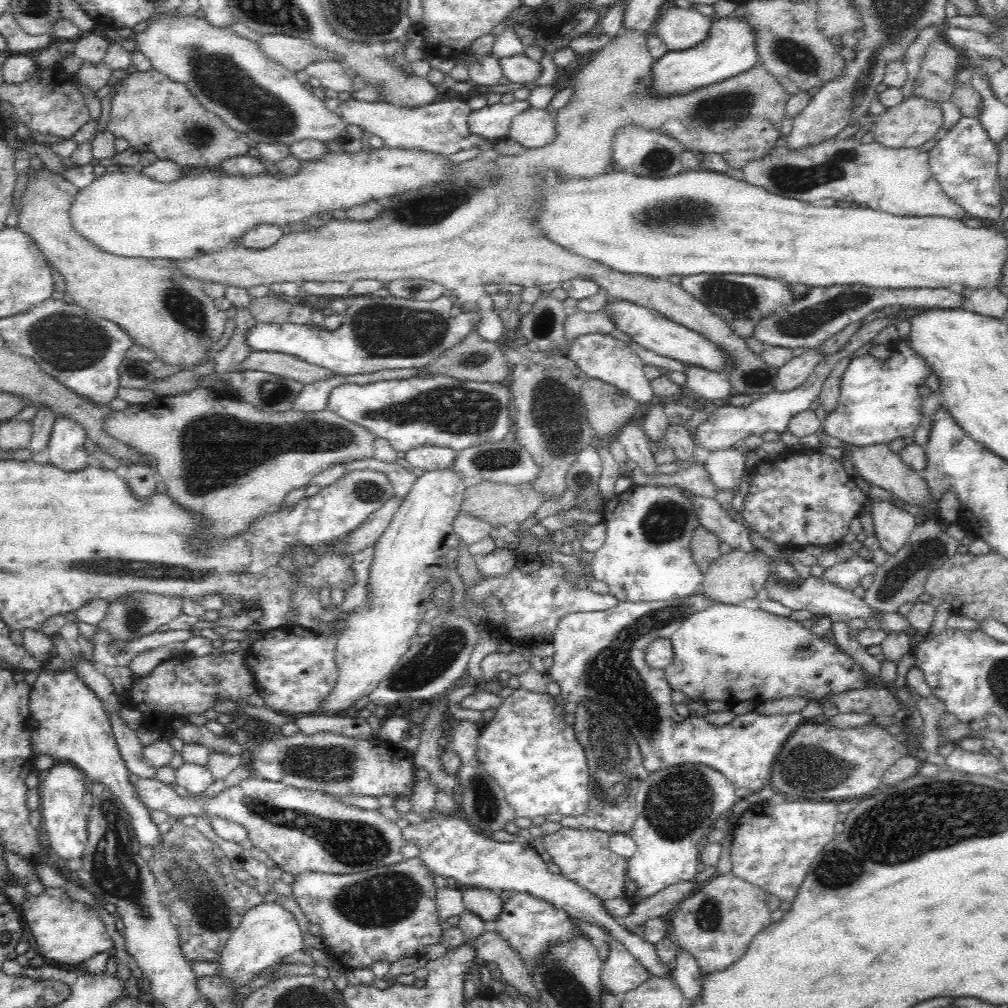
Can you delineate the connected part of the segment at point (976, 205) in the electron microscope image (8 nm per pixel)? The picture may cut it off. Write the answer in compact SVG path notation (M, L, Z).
M960 116L960 120L949 131L942 132L938 137L937 145L927 152L929 169L945 194L965 210L967 217L988 218L995 224L998 224L1003 209L1001 206L1002 179L998 175L998 154L1000 154L998 147L992 139L988 138L978 119Z

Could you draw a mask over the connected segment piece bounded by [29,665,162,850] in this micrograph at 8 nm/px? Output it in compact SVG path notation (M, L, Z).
M71 665L59 673L44 668L37 673L38 679L31 686L29 698L29 713L35 724L32 732L32 751L35 756L48 754L60 762L69 762L83 772L88 783L99 782L106 790L112 790L129 812L132 830L135 830L141 846L148 846L152 850L160 846L162 833L150 817L151 810L140 799L136 785L128 779L130 772L124 765L111 729L111 720L101 700L82 682Z

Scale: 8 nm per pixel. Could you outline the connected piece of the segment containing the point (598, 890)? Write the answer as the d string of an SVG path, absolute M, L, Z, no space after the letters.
M559 826L556 832L541 837L551 862L560 869L560 875L595 894L600 901L610 901L624 898L625 884L628 881L628 861L610 850L610 835L600 830L578 830Z

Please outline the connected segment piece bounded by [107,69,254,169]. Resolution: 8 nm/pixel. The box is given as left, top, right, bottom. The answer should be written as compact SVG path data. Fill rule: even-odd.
M157 70L137 71L117 81L107 130L125 138L140 153L154 152L158 160L170 160L181 167L219 169L228 158L244 156L254 147L249 136L230 128L218 115L206 110L188 90L176 90L172 82Z

